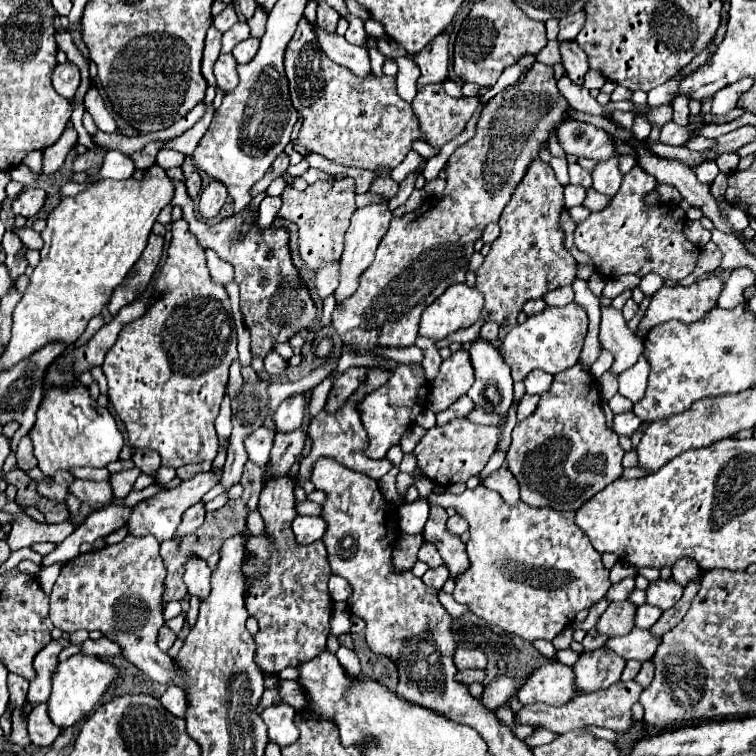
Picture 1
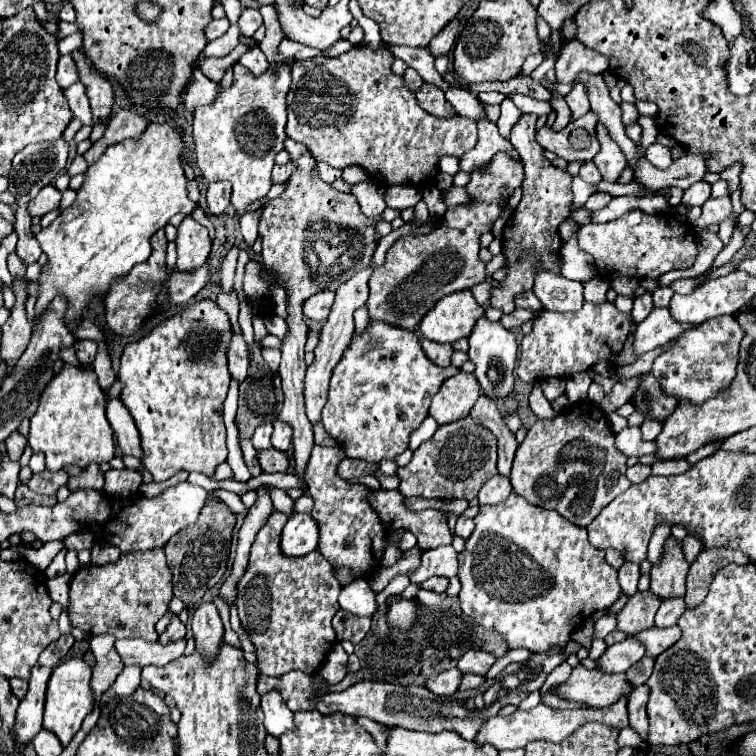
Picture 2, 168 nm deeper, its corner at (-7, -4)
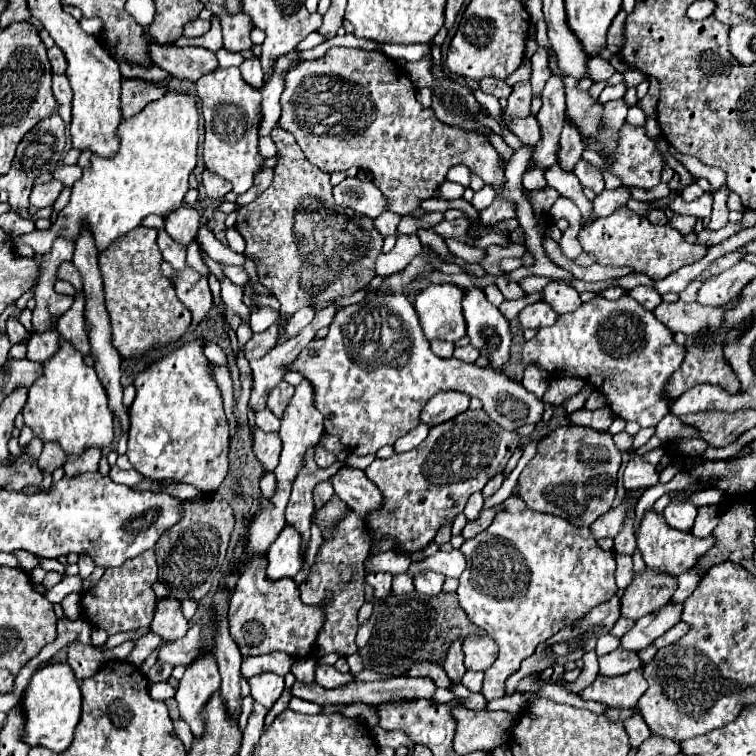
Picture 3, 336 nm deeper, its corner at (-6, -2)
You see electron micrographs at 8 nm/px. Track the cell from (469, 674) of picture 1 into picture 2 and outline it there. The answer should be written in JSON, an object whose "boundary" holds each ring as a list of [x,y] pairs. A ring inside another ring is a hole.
{"boundary":[[[450,668],[440,672],[436,678],[428,680],[424,688],[428,688],[436,696],[452,696],[458,690],[460,680],[462,680],[462,672],[458,668]]]}

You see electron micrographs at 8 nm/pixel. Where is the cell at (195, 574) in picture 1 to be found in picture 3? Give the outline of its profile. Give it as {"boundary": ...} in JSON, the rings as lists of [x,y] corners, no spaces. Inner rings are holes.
{"boundary":[[[209,648],[199,650],[199,658],[191,662],[179,680],[179,688],[175,700],[181,710],[181,718],[191,726],[191,732],[199,736],[203,732],[203,720],[199,718],[199,710],[209,700],[209,696],[219,688],[221,676],[217,662]]]}

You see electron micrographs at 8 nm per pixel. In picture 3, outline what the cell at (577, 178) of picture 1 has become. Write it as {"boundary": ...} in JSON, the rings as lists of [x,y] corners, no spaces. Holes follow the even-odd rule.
{"boundary":[[[579,160],[575,164],[575,170],[573,174],[579,178],[581,186],[587,186],[591,188],[595,194],[601,194],[603,192],[603,176],[601,176],[601,170],[597,170],[593,164],[589,164],[587,160]]]}

